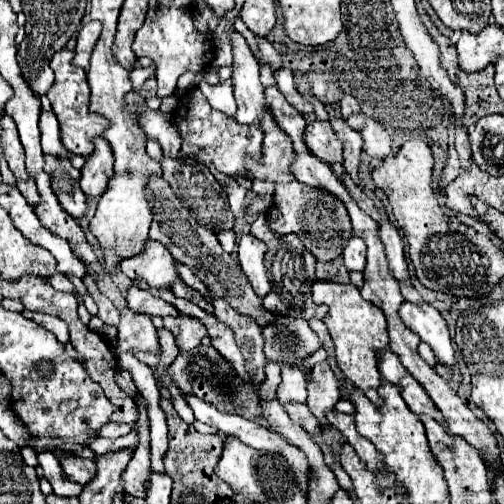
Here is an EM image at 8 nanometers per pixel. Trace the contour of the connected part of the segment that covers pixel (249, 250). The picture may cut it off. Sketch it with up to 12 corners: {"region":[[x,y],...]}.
{"region":[[246,233],[240,237],[242,271],[260,297],[270,291],[264,269],[268,247]]}

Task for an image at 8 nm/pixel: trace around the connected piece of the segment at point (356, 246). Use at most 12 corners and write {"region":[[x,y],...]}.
{"region":[[352,237],[344,249],[348,271],[364,271],[366,243]]}

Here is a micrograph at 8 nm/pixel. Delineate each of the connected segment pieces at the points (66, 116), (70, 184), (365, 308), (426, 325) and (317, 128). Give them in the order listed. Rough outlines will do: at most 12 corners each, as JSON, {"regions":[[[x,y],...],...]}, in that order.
{"regions":[[[66,49],[52,57],[46,97],[62,145],[88,157],[106,119],[90,113],[86,71]],[[44,155],[44,171],[66,213],[82,217],[86,195],[70,159]],[[314,281],[336,363],[376,407],[386,317],[354,285]],[[402,301],[402,321],[428,343],[458,383],[444,317],[428,303]],[[306,113],[304,143],[328,165],[344,163],[330,121]]]}

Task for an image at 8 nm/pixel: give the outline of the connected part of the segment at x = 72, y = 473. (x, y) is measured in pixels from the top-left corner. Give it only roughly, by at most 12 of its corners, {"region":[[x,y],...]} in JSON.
{"region":[[78,455],[62,459],[66,477],[80,485],[94,477],[96,461]]}

